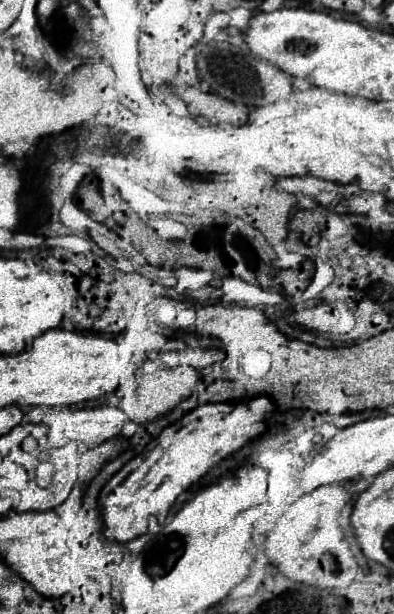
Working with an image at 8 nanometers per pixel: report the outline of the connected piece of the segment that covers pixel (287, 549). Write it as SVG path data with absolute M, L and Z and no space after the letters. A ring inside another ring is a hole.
M345 484L321 486L311 494L301 496L289 512L275 524L265 542L265 552L273 566L287 578L319 588L345 588L359 570L349 542L339 526L341 510L351 502L351 492Z

